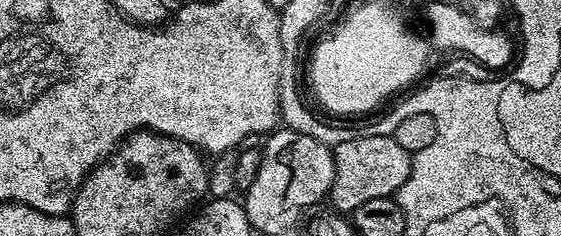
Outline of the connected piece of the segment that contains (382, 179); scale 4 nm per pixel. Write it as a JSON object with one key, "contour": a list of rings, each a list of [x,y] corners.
{"contour":[[[393,135],[355,137],[333,147],[335,177],[329,190],[328,202],[333,202],[332,210],[337,213],[352,213],[375,197],[393,197],[407,181],[411,173],[413,155]]]}

